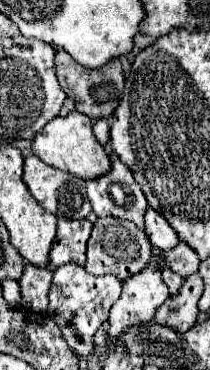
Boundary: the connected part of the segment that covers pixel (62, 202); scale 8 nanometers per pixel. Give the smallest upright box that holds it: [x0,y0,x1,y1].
[24,154,92,218]

